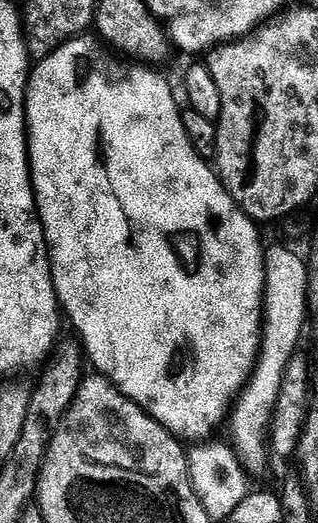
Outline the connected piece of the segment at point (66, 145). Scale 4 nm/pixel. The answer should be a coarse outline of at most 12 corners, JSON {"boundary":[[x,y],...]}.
{"boundary":[[96,39],[25,90],[57,303],[182,441],[254,372],[258,225]]}

